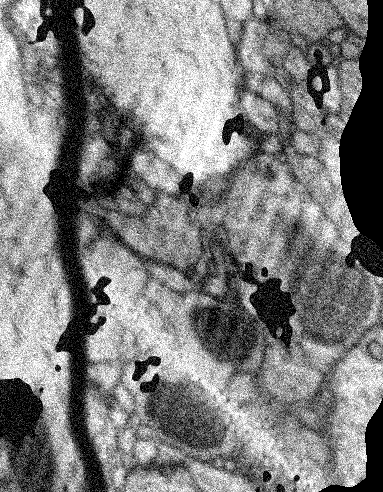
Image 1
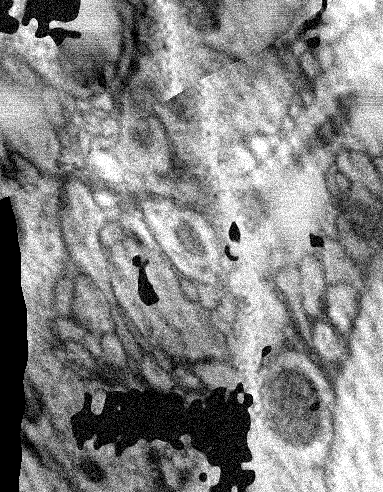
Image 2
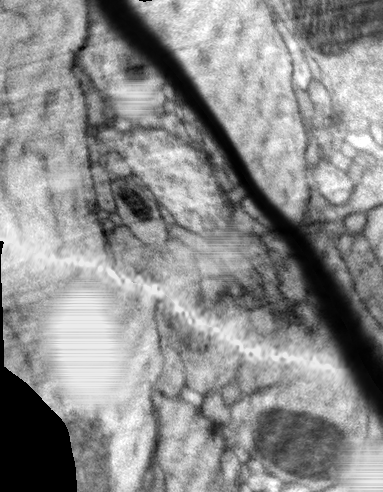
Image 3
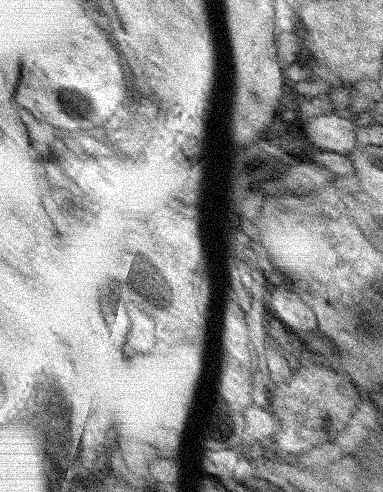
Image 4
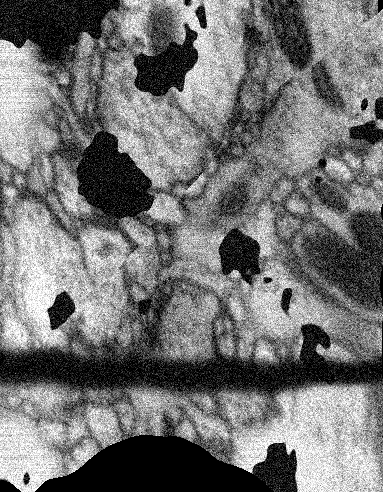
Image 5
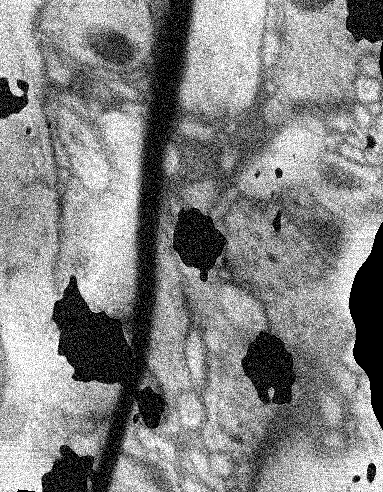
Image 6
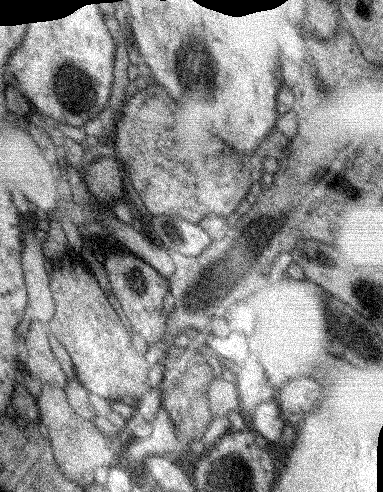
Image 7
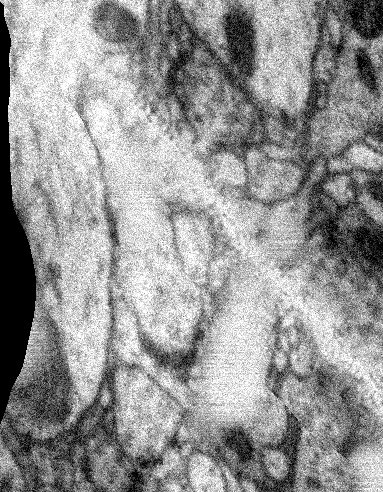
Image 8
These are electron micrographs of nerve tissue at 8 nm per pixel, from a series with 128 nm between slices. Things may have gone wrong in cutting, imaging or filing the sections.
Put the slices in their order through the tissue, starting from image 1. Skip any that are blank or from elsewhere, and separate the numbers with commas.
1, 3, 4, 6, 8, 5, 7, 2

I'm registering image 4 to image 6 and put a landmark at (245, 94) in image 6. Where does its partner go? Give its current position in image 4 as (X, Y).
(257, 98)

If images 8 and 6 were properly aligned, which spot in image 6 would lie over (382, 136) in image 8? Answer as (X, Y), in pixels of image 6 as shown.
(320, 121)

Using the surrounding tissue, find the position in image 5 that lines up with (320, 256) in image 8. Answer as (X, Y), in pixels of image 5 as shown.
(284, 274)

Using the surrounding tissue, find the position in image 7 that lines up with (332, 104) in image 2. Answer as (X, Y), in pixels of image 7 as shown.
(287, 188)

